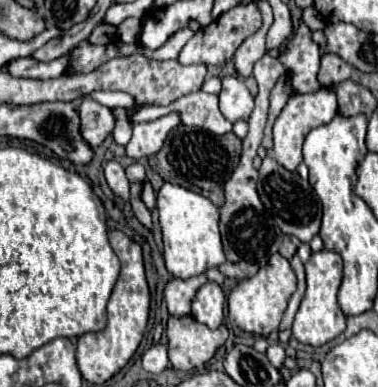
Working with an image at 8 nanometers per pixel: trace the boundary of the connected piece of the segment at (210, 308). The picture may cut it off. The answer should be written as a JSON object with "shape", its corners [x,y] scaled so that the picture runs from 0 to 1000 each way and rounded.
{"shape":[[[571,729],[540,734],[508,775],[508,817],[545,837],[556,853],[571,853],[593,822],[593,755]]]}

